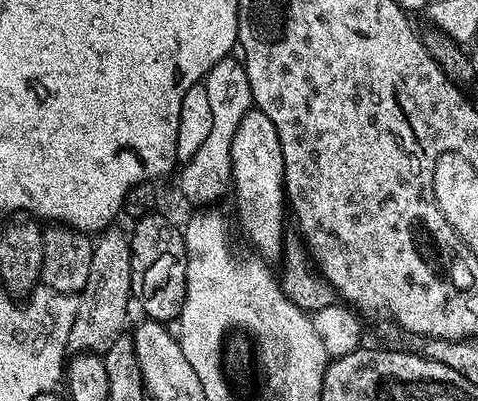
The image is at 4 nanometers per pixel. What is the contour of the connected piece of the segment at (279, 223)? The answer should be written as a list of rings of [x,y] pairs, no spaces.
[[[256,107],[250,109],[239,123],[235,139],[231,143],[231,167],[231,193],[232,196],[237,196],[237,217],[241,220],[241,229],[249,236],[250,243],[258,249],[254,250],[266,262],[276,262],[282,256],[283,246],[287,240],[283,147],[279,143],[275,123],[271,123],[271,119],[267,119],[267,115],[263,115]]]

